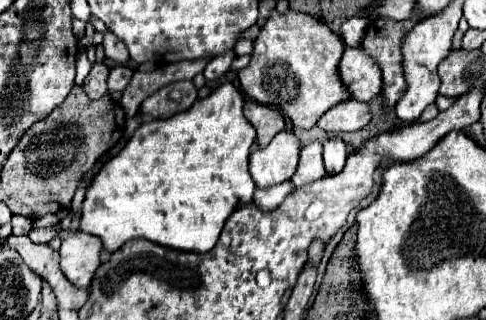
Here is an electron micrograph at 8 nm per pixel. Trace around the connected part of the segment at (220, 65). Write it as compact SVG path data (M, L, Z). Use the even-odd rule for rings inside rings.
M230 50L230 52L226 52L226 54L222 54L222 56L214 58L214 60L210 60L208 66L204 68L206 80L216 80L216 78L224 76L230 70L234 58L236 58L236 54L234 54L234 50Z

